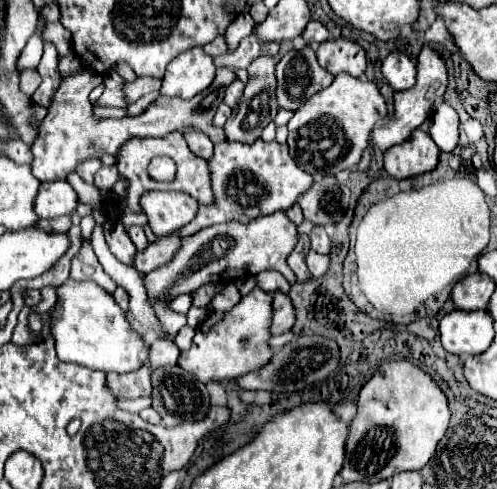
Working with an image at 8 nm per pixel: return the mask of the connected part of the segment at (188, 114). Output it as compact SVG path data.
M218 68L214 82L206 92L200 92L192 100L178 100L178 98L166 98L158 96L142 114L138 116L124 116L120 120L116 118L96 118L88 100L88 94L94 86L100 84L100 76L92 72L74 72L66 78L62 78L60 88L52 96L52 102L48 106L48 114L40 124L38 138L32 144L32 174L40 182L50 182L50 180L60 180L66 178L70 172L76 170L76 166L84 160L88 160L92 154L94 158L100 158L102 154L118 154L118 148L134 138L134 136L166 136L158 132L176 132L186 126L198 128L210 136L214 144L225 142L226 136L223 127L216 127L212 124L212 118L218 110L218 104L222 102L224 88L234 80L234 72L230 68Z

